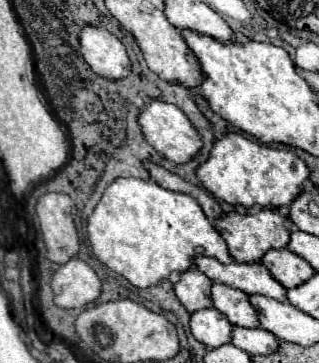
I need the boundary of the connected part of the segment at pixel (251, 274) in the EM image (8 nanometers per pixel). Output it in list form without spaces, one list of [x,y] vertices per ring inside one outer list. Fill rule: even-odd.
[[[199,256],[195,258],[197,270],[201,270],[213,282],[221,282],[225,286],[243,290],[245,294],[261,294],[267,298],[275,298],[279,302],[287,300],[287,288],[277,282],[271,272],[263,264],[221,264],[217,258]]]

